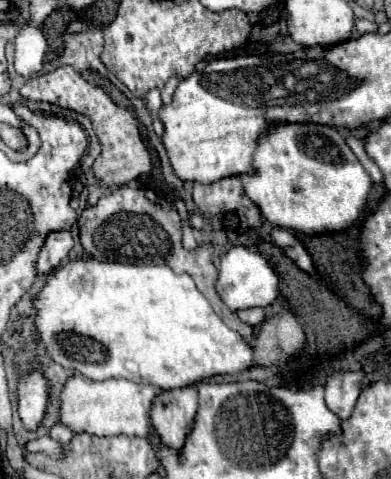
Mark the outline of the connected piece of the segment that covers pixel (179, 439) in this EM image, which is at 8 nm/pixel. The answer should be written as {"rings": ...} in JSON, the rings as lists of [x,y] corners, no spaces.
{"rings":[[[194,387],[164,391],[152,405],[152,425],[160,443],[168,449],[182,451],[186,437],[194,427],[198,411],[198,393]]]}

